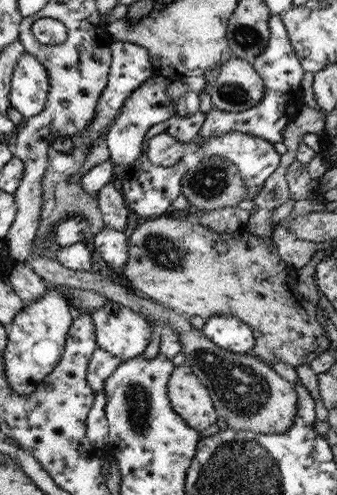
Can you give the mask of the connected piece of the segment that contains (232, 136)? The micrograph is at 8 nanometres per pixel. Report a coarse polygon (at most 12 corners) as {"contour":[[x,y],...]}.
{"contour":[[238,131],[188,142],[162,132],[146,140],[149,163],[164,168],[222,157],[254,200],[281,155]]}

